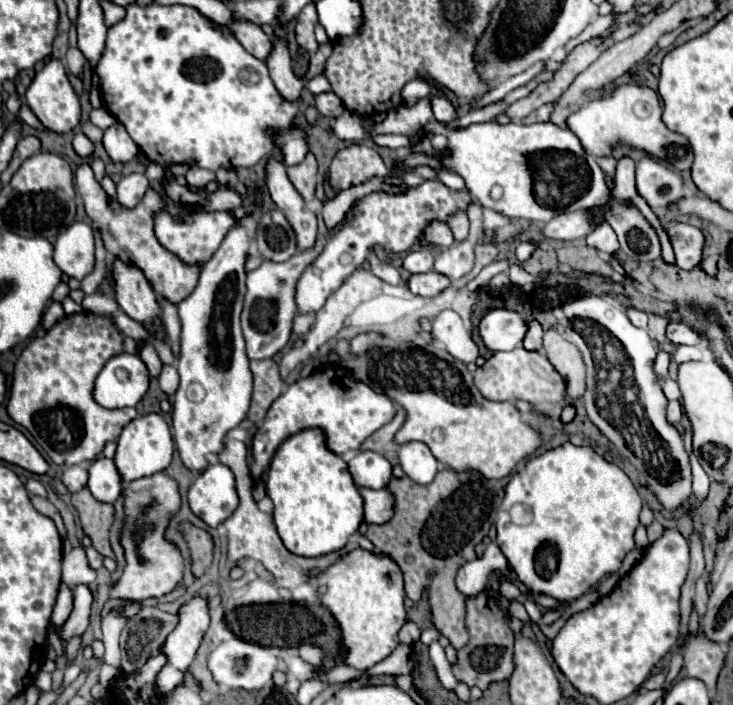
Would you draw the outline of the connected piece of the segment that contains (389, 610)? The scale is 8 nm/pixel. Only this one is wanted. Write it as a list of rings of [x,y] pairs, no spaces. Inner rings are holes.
[[[356,549],[342,557],[324,573],[312,575],[312,585],[324,585],[322,605],[330,609],[340,625],[344,645],[344,665],[366,671],[378,661],[386,659],[398,641],[398,631],[406,623],[404,611],[404,581],[400,567],[388,555],[374,555]]]

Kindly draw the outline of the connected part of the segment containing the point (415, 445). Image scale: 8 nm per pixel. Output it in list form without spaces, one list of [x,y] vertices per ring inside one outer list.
[[[410,441],[406,445],[400,445],[398,455],[400,455],[400,465],[402,465],[404,473],[412,481],[416,481],[420,485],[428,485],[434,481],[434,477],[438,473],[438,461],[424,443]]]

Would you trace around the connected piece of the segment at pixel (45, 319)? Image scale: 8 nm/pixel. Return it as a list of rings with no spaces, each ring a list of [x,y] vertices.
[[[53,301],[48,306],[45,314],[43,314],[41,327],[49,330],[53,325],[65,317],[65,312],[61,302]]]

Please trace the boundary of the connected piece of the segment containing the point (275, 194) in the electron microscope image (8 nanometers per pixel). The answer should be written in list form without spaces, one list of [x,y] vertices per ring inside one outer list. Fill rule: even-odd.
[[[270,157],[266,161],[266,187],[270,191],[272,201],[276,207],[286,215],[292,229],[296,231],[298,247],[308,249],[316,241],[316,215],[306,207],[304,199],[296,189],[292,189],[292,183],[288,181],[286,167],[282,161]]]

